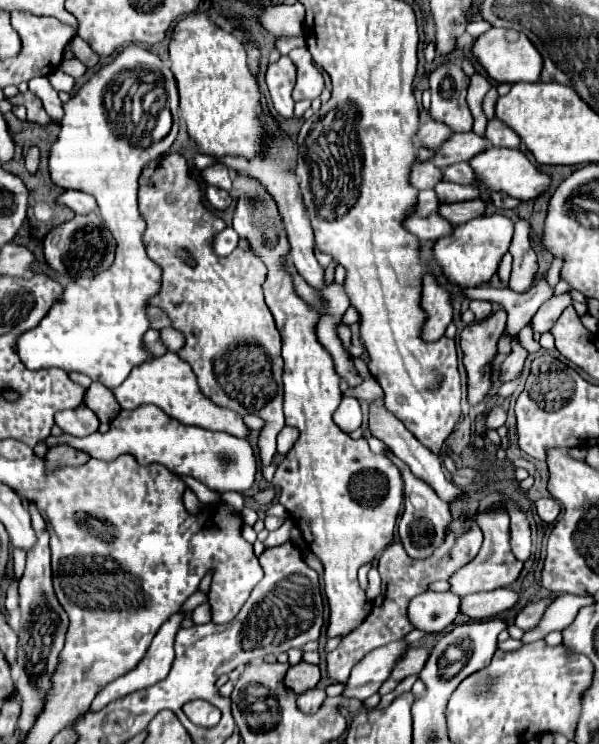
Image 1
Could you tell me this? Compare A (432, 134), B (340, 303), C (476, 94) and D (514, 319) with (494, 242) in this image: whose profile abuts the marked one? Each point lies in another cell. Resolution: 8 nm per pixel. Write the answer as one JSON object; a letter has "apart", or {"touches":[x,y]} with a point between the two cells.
{"A":"apart","B":"apart","C":"apart","D":{"touches":[473,287]}}

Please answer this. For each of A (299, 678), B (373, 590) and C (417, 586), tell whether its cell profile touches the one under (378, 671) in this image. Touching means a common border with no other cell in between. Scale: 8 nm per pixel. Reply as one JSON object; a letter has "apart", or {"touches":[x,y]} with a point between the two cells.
{"A":"apart","B":"apart","C":{"touches":[368,653]}}

